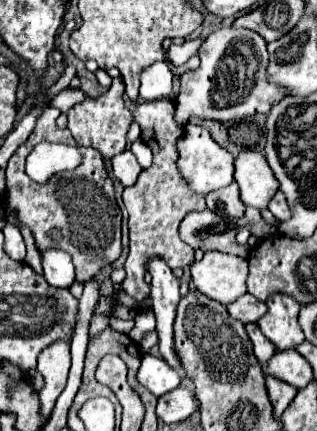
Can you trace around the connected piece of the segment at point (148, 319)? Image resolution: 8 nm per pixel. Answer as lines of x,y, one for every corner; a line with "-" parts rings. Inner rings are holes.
142,310
135,315
135,326
128,336
134,343
138,344
147,333
155,329
155,326
154,313
151,310

